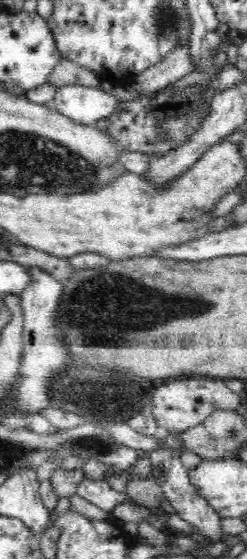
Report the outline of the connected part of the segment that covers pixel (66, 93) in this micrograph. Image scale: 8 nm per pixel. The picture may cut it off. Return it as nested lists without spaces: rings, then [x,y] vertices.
[[[63,85],[57,88],[53,108],[60,114],[83,125],[110,117],[121,101],[99,87]]]

